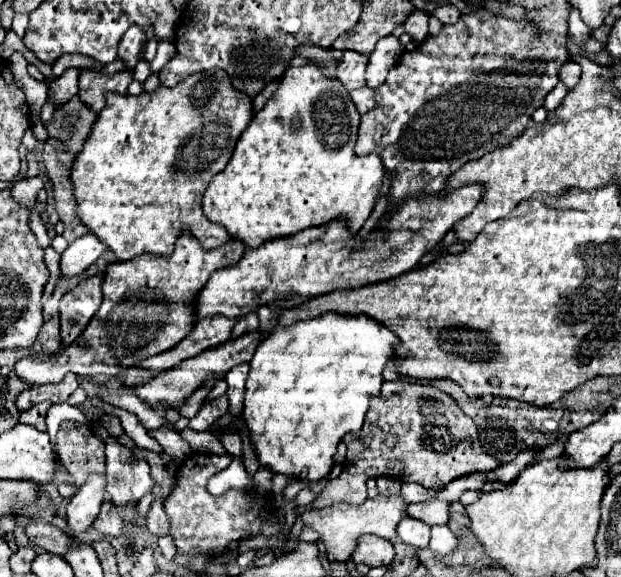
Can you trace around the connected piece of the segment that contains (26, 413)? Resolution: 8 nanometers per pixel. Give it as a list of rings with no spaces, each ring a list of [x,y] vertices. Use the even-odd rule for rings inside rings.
[[[41,402],[41,404],[37,404],[37,406],[29,408],[29,410],[23,410],[19,422],[21,422],[21,424],[35,426],[37,430],[45,430],[45,428],[47,428],[47,424],[45,424],[47,410],[49,410],[49,404],[47,404],[47,402]]]

